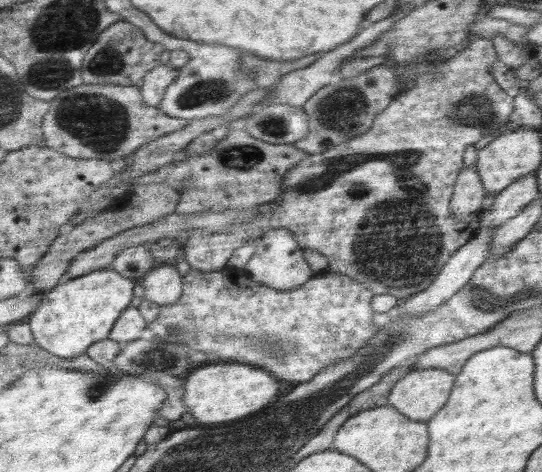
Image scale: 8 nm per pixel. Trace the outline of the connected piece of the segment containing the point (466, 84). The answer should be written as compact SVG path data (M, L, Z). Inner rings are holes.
M476 36L468 40L462 47L457 49L458 56L454 53L454 58L450 54L450 71L439 80L429 81L426 83L424 79L422 85L418 85L418 82L407 91L400 92L393 101L380 112L374 119L372 126L364 134L352 138L348 142L337 145L336 147L330 148L327 151L318 154L311 154L308 158L302 160L293 166L282 179L282 190L283 193L265 204L259 205L259 212L239 224L239 226L233 226L226 232L206 232L205 230L190 230L185 235L184 244L184 257L186 262L189 263L192 269L197 269L204 272L220 271L225 269L226 262L232 252L237 248L240 248L242 244L249 244L255 242L262 235L267 234L271 230L276 228L287 228L296 239L296 242L301 248L309 248L310 250L317 250L322 253L329 260L328 271L339 272L345 274L347 277L353 278L358 282L368 287L375 295L377 294L389 294L402 302L408 297L421 293L426 290L430 283L436 278L436 275L442 270L446 261L452 256L453 252L456 252L461 246L464 246L469 239L475 237L475 234L479 231L479 218L481 217L479 212L472 213L466 218L455 218L455 214L452 214L450 210L450 199L455 187L457 176L460 174L463 166L465 150L466 148L475 145L481 138L488 136L488 134L494 134L499 132L501 135L510 132L508 127L509 116L513 111L513 98L507 95L496 83L494 77L488 71L488 64L491 61L498 60L498 55L494 50L492 41L488 38L481 38Z

